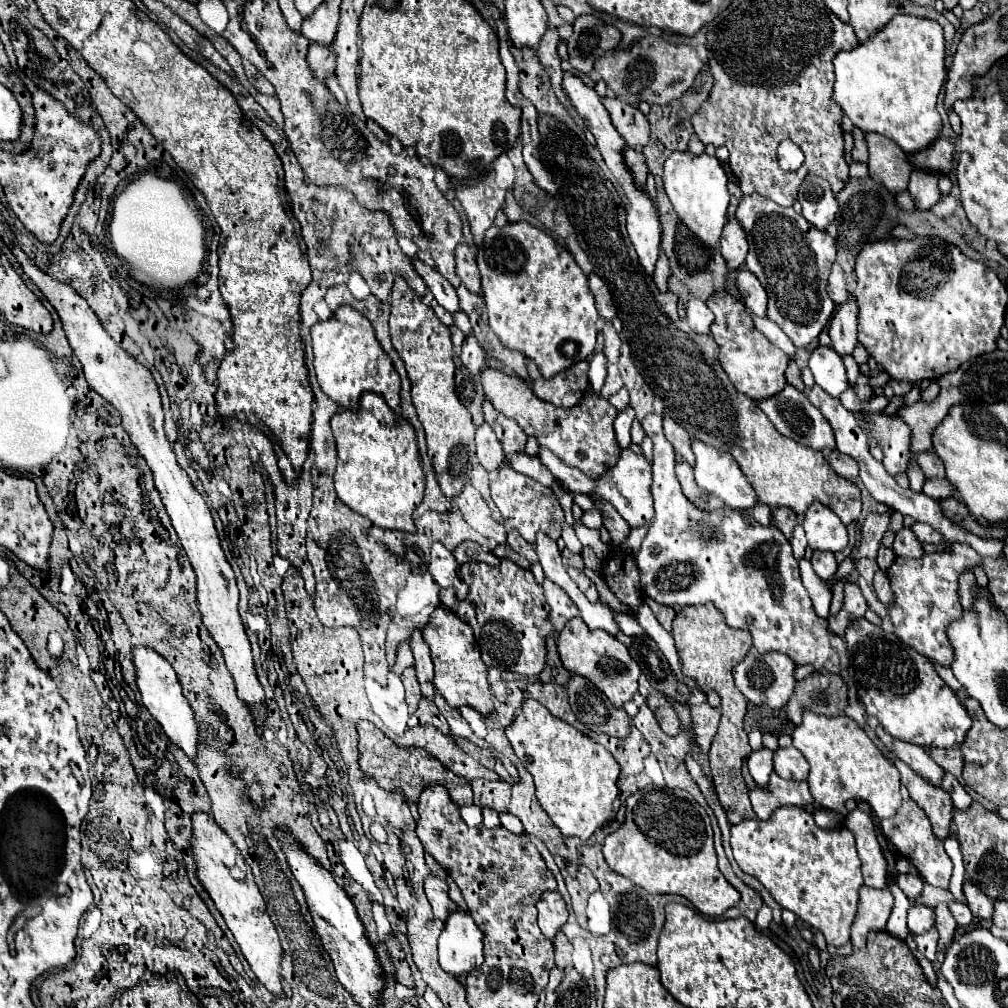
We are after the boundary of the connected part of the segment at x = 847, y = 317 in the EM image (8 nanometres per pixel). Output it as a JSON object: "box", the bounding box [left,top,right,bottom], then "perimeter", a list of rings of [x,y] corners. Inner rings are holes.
{"box":[829,295,857,355],"perimeter":[[[851,295],[843,307],[839,307],[831,319],[829,335],[833,339],[833,349],[839,355],[847,355],[857,345],[857,303]]]}

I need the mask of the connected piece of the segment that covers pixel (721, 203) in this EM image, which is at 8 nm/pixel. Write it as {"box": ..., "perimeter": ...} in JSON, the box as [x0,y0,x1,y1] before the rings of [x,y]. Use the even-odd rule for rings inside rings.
{"box":[663,151,729,247],"perimeter":[[[675,151],[665,161],[663,183],[679,219],[709,247],[715,247],[721,237],[721,229],[727,223],[727,205],[729,205],[727,175],[719,159],[709,157],[707,153],[693,155],[689,151]]]}

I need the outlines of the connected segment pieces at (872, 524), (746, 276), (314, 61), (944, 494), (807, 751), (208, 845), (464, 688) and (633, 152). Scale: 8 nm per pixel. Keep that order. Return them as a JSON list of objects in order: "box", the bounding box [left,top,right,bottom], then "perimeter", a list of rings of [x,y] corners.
[{"box":[851,512,891,561],"perimeter":[[[887,512],[885,514],[876,514],[870,513],[867,518],[865,519],[862,525],[862,539],[857,553],[852,553],[851,557],[853,561],[857,561],[861,558],[870,558],[876,559],[877,551],[881,545],[882,538],[886,531],[888,530],[889,521],[891,518],[891,512]]]},{"box":[735,267,767,317],"perimeter":[[[741,267],[737,271],[735,285],[739,289],[739,295],[741,295],[743,303],[745,303],[745,307],[751,313],[755,313],[755,315],[765,317],[765,311],[767,311],[767,293],[761,287],[759,279],[755,275],[751,275],[751,271],[747,271],[747,267]]]},{"box":[307,43,337,79],"perimeter":[[[319,43],[309,45],[307,61],[317,79],[327,79],[335,71],[335,59],[337,51],[333,47],[319,47]]]},{"box":[923,479,955,501],"perimeter":[[[927,479],[923,485],[923,493],[941,501],[941,499],[953,497],[955,487],[947,479]]]},{"box":[793,713,901,819],"perimeter":[[[805,713],[803,723],[793,733],[793,747],[797,747],[809,761],[811,773],[807,783],[813,799],[825,809],[843,809],[847,799],[861,799],[873,807],[879,819],[885,819],[895,815],[901,807],[901,781],[897,767],[847,715],[825,717]]]},{"box":[191,811,281,995],"perimeter":[[[195,811],[191,815],[193,821],[193,835],[191,835],[191,851],[195,859],[195,875],[203,889],[213,899],[215,907],[223,915],[229,931],[235,937],[243,957],[251,965],[255,977],[273,993],[281,995],[281,945],[277,931],[267,915],[265,901],[253,881],[251,867],[245,863],[243,855],[229,839],[229,835],[215,823],[215,819],[203,811]]]},{"box":[422,605,493,715],"perimeter":[[[439,605],[431,614],[422,630],[425,643],[431,647],[431,657],[435,665],[433,685],[445,697],[451,707],[473,707],[481,715],[493,713],[493,695],[487,683],[487,665],[481,659],[479,647],[475,643],[473,631],[447,607]]]},{"box":[623,147,647,187],"perimeter":[[[627,147],[627,149],[623,151],[623,155],[625,155],[627,167],[629,167],[631,173],[633,173],[633,179],[635,179],[635,183],[637,183],[637,187],[645,187],[645,177],[647,177],[645,155],[643,155],[641,151],[637,151],[637,149],[631,149],[631,147]]]}]

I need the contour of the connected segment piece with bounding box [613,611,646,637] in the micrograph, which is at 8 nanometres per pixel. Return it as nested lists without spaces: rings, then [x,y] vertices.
[[[614,612],[614,618],[617,619],[620,631],[629,637],[643,637],[646,635],[644,629],[631,617],[631,615],[621,615]]]

